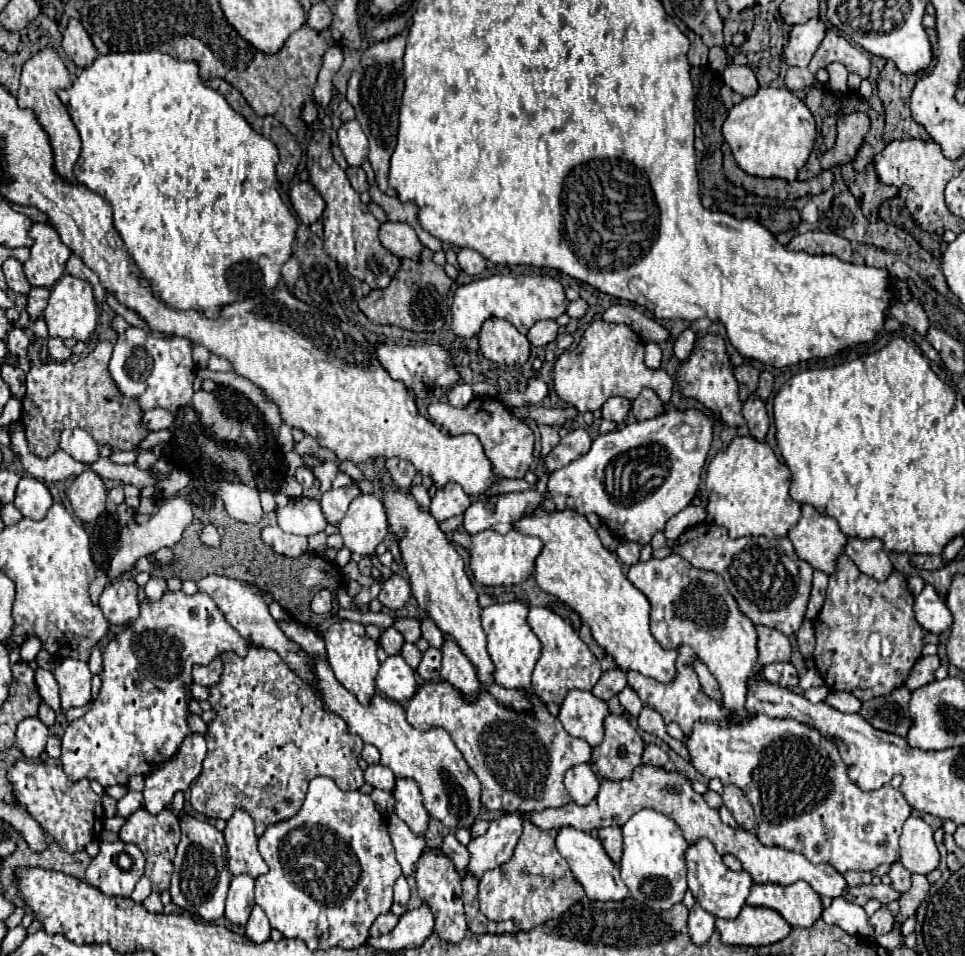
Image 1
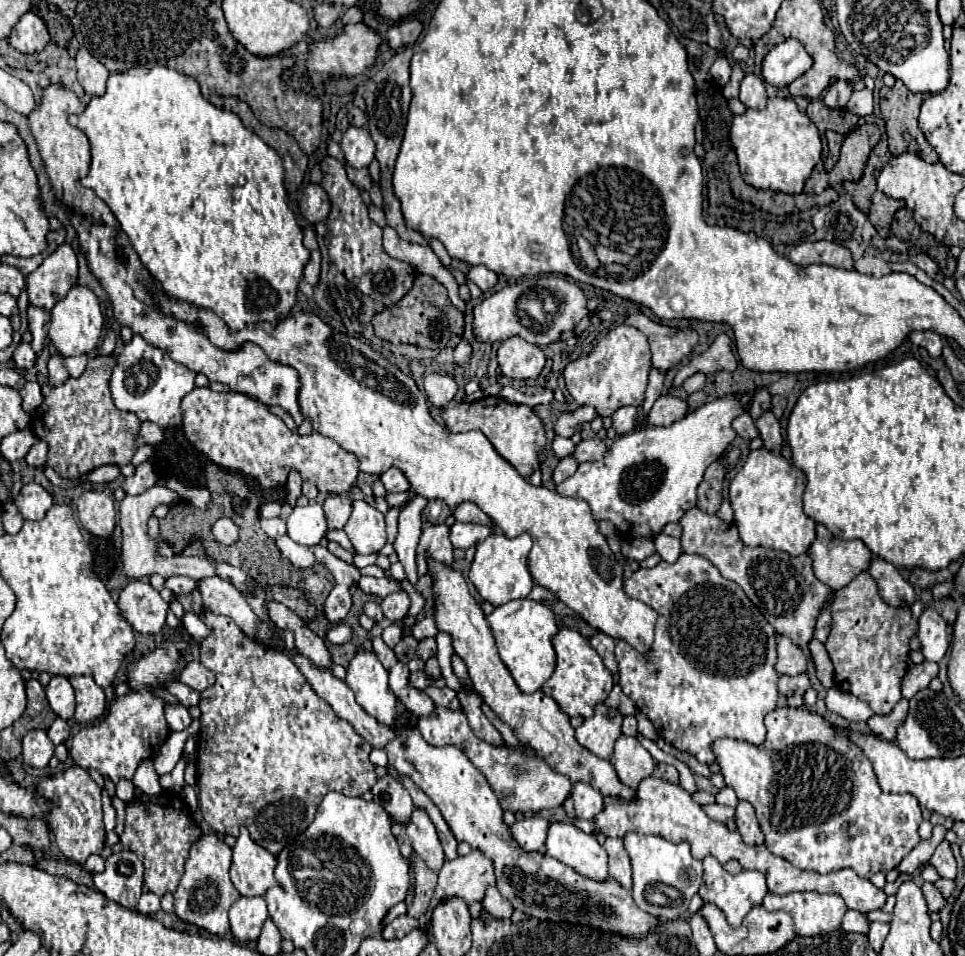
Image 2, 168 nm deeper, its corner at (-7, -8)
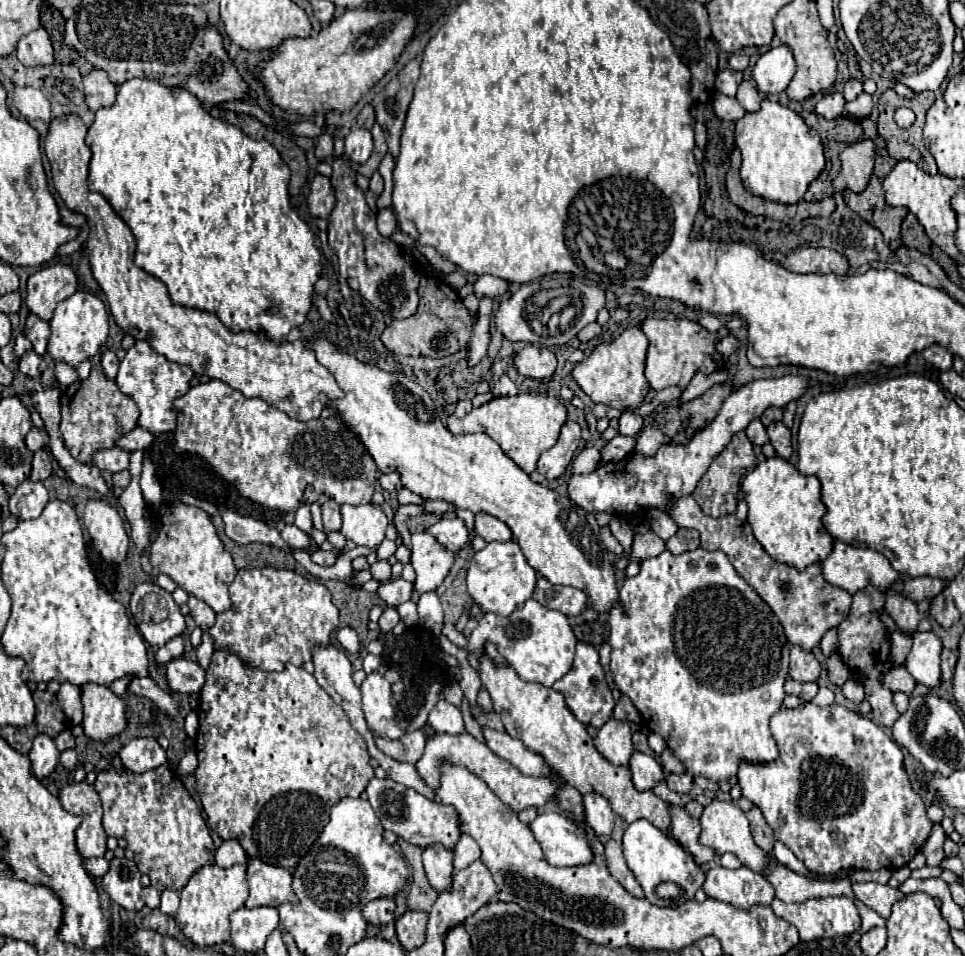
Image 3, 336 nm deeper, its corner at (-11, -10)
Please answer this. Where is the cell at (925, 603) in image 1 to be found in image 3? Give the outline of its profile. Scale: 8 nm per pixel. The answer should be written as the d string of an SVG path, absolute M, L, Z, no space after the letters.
M930 631L930 633L916 633L912 641L914 645L906 657L904 667L914 677L916 683L926 685L930 689L940 687L942 685L942 673L940 673L942 643L940 639Z

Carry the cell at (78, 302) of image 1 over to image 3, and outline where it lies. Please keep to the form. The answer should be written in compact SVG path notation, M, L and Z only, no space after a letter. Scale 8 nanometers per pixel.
M76 291L72 297L60 301L54 309L54 317L50 321L52 335L48 339L48 353L54 361L64 361L70 367L92 359L104 347L108 339L108 313L106 305L88 291Z

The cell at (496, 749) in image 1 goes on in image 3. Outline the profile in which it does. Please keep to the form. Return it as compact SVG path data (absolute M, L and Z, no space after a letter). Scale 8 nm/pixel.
M446 733L434 735L426 743L426 751L424 751L422 759L416 763L416 769L418 769L418 775L422 777L422 781L426 781L426 785L432 791L436 791L440 785L440 765L468 767L468 771L472 771L476 777L480 777L494 791L494 795L502 803L506 803L510 809L514 809L516 813L520 813L528 807L544 807L552 799L552 795L556 793L556 787L552 781L538 779L538 777L524 777L516 767L512 767L508 761L494 755L484 743L476 741L470 733L462 733L458 737L446 735Z

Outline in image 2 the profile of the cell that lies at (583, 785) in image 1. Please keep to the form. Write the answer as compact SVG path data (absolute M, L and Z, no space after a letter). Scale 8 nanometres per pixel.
M578 781L572 787L572 801L574 801L574 809L576 809L578 817L592 819L594 815L598 815L602 811L604 797L602 797L600 791L590 787L588 783Z

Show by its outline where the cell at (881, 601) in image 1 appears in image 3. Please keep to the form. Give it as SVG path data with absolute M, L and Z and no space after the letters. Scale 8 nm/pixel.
M870 585L864 591L854 595L850 615L838 625L838 641L840 641L838 653L850 669L862 673L860 683L868 691L868 703L872 705L874 721L884 727L892 727L894 721L900 717L900 713L896 711L896 707L892 703L892 691L886 689L880 681L882 675L892 667L892 663L890 663L890 633L876 615L876 611L882 607L884 607L884 595Z

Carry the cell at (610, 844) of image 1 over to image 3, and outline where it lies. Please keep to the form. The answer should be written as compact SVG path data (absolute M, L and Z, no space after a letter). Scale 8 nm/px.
M614 839L606 841L606 865L608 865L608 871L612 873L612 877L628 891L632 893L634 897L644 897L644 891L642 887L638 885L634 873L628 869L626 861L624 861L624 855L622 855L622 845Z

